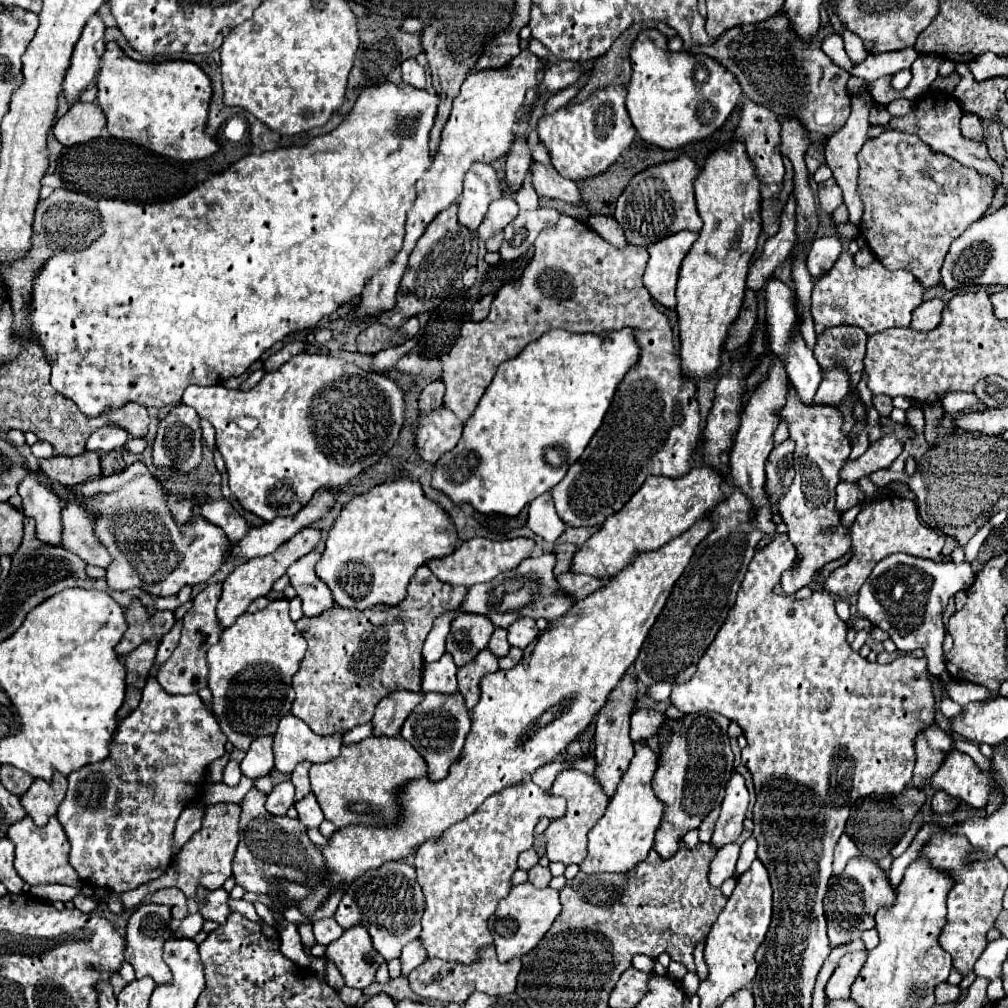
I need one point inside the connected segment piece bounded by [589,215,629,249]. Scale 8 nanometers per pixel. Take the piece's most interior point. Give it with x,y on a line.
607,227

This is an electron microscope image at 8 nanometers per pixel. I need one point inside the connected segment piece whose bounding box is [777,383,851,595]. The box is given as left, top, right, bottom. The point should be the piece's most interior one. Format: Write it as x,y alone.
821,448

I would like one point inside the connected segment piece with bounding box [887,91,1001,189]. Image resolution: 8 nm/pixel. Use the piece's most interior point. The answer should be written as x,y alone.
936,121

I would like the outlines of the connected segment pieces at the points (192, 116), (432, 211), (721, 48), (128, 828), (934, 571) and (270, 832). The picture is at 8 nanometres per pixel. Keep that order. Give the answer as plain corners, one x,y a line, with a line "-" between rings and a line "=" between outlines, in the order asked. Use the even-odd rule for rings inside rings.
109,41
105,45
105,53
101,57
103,65
97,75
97,103
107,117
107,131
115,139
137,143
149,151
159,155
179,159
179,161
197,161
213,155
219,145
205,137
205,123
207,123
207,107
211,99
211,81
209,77
191,61
135,61
125,55
125,51
117,45
117,41
=
523,49
517,57
509,59
509,63
501,69
483,69
483,71
473,71
461,85
461,93
453,101
451,117
441,133
441,143
437,149
437,155
433,159
433,165
429,171
423,175
423,179
417,185
417,201
413,209
407,213
407,233
405,233
405,243
399,255
395,257
393,265
387,269
381,269
373,281
369,281
361,293
359,309
357,309
357,325
361,319
375,315
379,311
387,311
395,303
395,293
399,289
403,271
407,267
407,259
417,243
417,239
423,235
425,227
433,221
433,217
447,209
453,201
461,197
461,185
463,177
469,171
469,167
475,161
481,163
493,163
501,157
505,157
515,141
513,127
519,123
517,113
519,111
529,111
531,105
525,103
525,93
529,89
535,89
539,97
545,93
559,93
567,87
573,87
579,83
579,79
587,71
583,69
583,63
577,61
559,61
559,63
549,63
543,67
543,63
533,55
529,49
-
537,73
543,73
543,79
537,81
=
781,9
769,17
769,21
725,31
713,45
693,45
691,53
705,53
717,59
737,77
745,97
757,101
759,105
769,105
777,117
795,117
801,125
805,125
805,129
829,137
845,125
851,111
847,93
847,79
851,75
835,67
821,51
821,41
829,37
829,33
835,33
831,23
827,27
819,27
819,33
805,41
793,31
785,9
-
823,105
831,105
835,111
827,125
815,121
815,111
=
149,679
139,707
125,717
113,733
109,757
105,761
85,765
67,777
69,787
59,805
57,817
71,843
69,863
79,873
83,883
111,889
105,903
113,913
123,911
117,893
137,889
139,885
161,877
171,867
171,839
175,821
195,797
207,765
225,753
225,743
227,739
221,733
213,713
203,705
197,693
169,695
155,679
=
895,553
879,561
865,581
865,585
857,593
857,613
869,619
875,627
883,629
897,649
911,651
923,649
927,659
927,669
931,675
941,675
945,671
945,657
943,657
943,639
945,639
945,625
943,613
949,599
957,593
967,589
975,579
975,571
967,561
963,563
941,563
911,557
905,553
=
251,787
249,793
243,797
241,803
241,821
239,821
239,847
233,857
233,877
237,885
241,885
245,891
253,893
269,893
269,881
275,877
291,879
301,885
313,887
315,893
299,905
299,909
305,915
313,915
317,907
321,907
327,899
329,889
323,885
325,869
323,869
323,857
319,849
311,843
307,837
305,825
301,825
299,819
291,817
273,817
265,809
265,793

